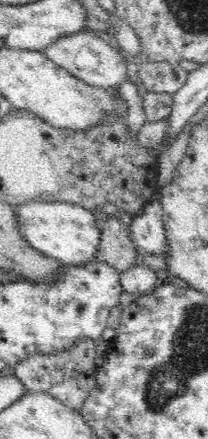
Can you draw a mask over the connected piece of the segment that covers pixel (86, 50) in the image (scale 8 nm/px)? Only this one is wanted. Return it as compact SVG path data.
M89 30L73 32L65 36L61 35L48 48L42 49L42 52L57 66L69 71L71 76L95 88L119 88L123 81L129 79L127 55L111 47L105 36Z

